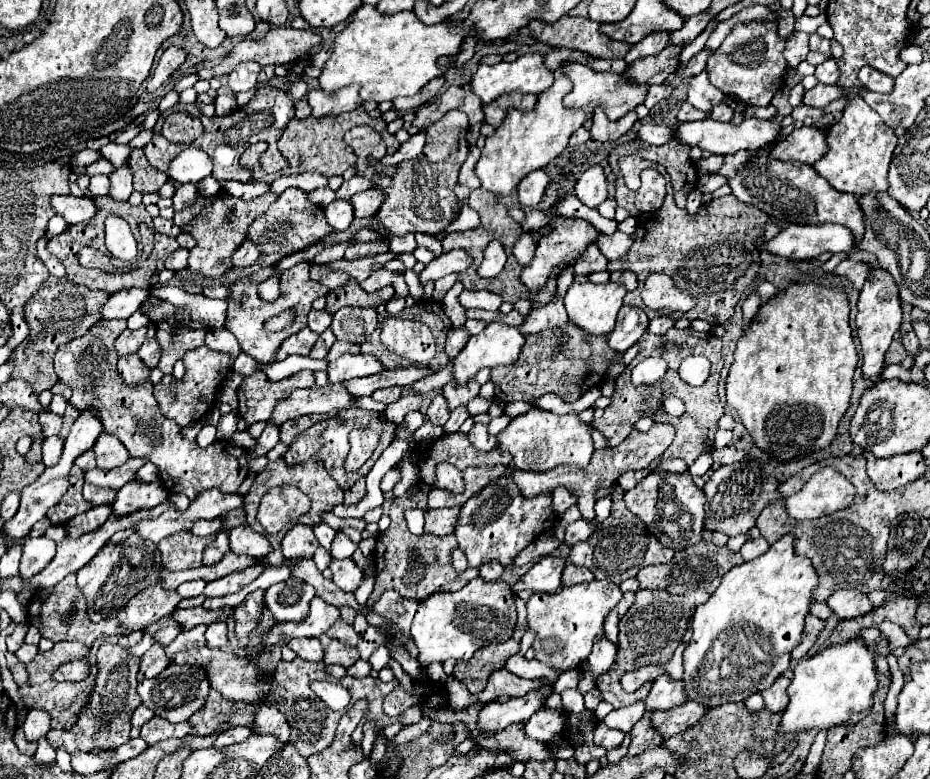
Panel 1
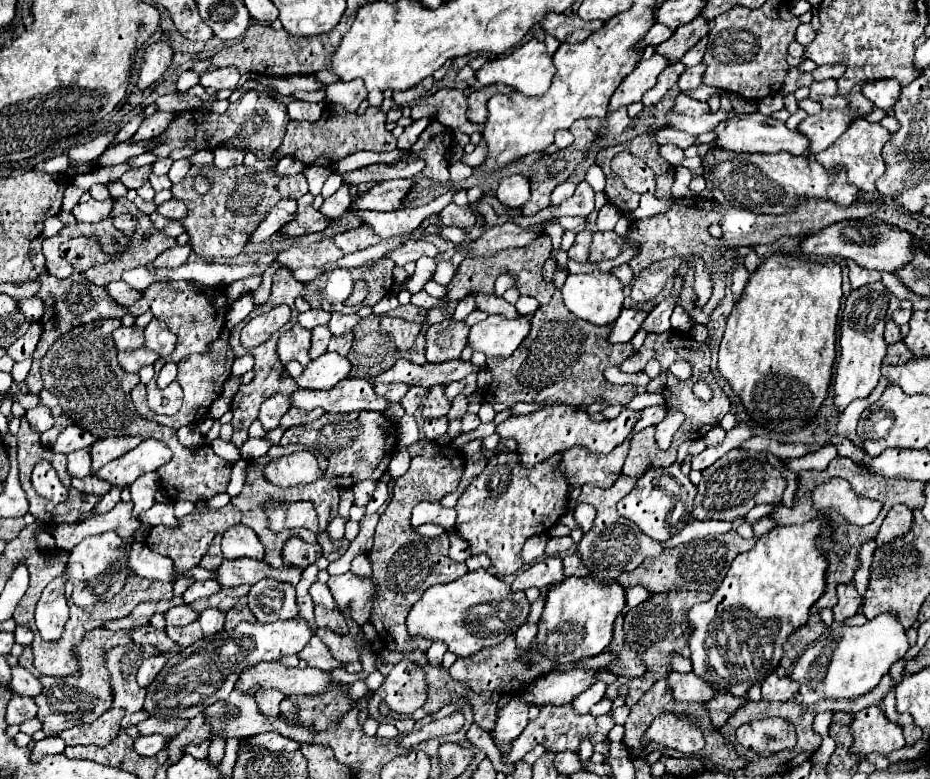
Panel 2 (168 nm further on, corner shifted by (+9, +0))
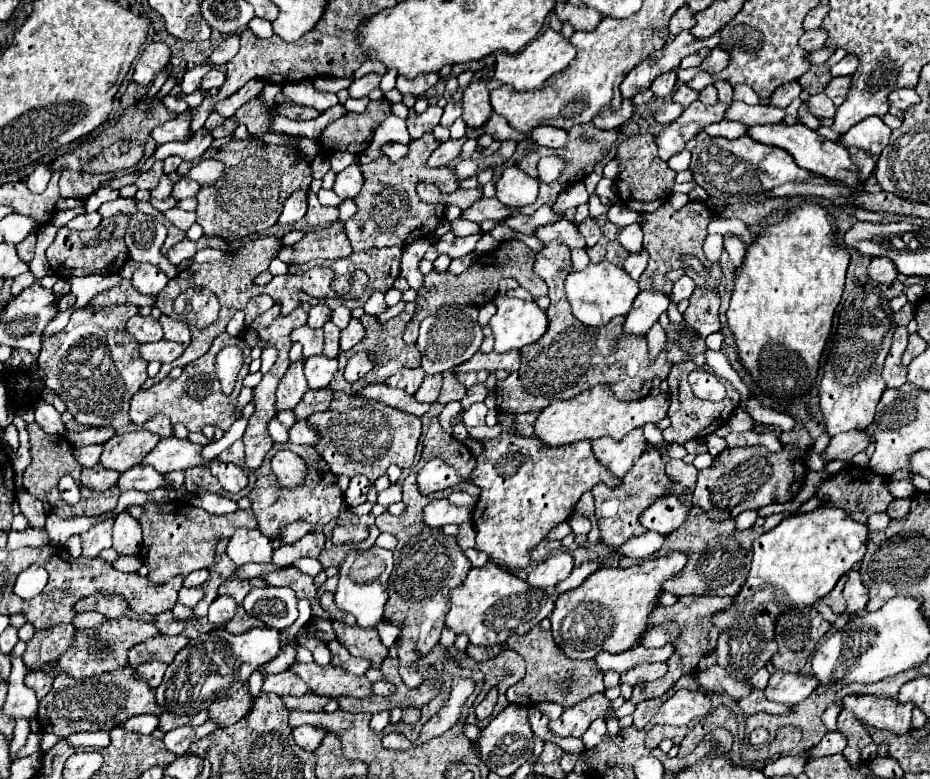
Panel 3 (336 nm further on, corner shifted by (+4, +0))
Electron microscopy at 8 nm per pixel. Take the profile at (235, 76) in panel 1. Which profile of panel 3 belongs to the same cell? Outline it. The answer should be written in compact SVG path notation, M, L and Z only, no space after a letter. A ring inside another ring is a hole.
M212 68L202 80L200 80L200 90L210 90L210 88L222 88L226 82L226 74L218 68Z

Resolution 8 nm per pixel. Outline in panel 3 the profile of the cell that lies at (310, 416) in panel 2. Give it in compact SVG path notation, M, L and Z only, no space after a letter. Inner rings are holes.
M322 388L322 390L308 390L304 396L302 396L302 402L298 402L296 406L296 420L302 420L302 418L308 418L310 414L314 412L324 412L328 410L332 402L332 390L330 388Z

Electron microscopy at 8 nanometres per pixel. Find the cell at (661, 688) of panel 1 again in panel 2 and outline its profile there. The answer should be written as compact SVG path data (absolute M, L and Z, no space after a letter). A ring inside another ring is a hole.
M669 672L665 680L669 682L675 702L705 702L711 700L715 694L715 690L701 678L697 678L693 672L689 674Z

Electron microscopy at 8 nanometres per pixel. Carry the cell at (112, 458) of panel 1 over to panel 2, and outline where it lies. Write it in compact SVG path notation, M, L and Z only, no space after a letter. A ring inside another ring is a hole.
M121 436L121 438L103 438L97 440L91 446L91 460L93 460L93 472L97 472L99 468L103 468L107 462L123 456L125 452L129 452L131 448L135 448L141 442L141 438L133 438L133 436Z

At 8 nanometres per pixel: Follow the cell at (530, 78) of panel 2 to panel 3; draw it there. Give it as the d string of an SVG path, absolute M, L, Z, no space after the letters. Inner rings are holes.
M548 28L546 32L542 32L538 38L534 38L524 50L520 50L518 54L498 54L496 56L496 68L494 68L494 78L502 84L510 84L516 90L536 90L542 88L544 82L564 70L572 60L576 58L576 48L570 44L568 38L562 36L562 32L554 32L552 28Z

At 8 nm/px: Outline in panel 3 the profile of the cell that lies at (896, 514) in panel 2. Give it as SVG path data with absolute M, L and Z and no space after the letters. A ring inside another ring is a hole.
M896 498L896 502L890 502L890 506L888 506L886 512L888 512L890 518L904 518L910 512L910 500Z

